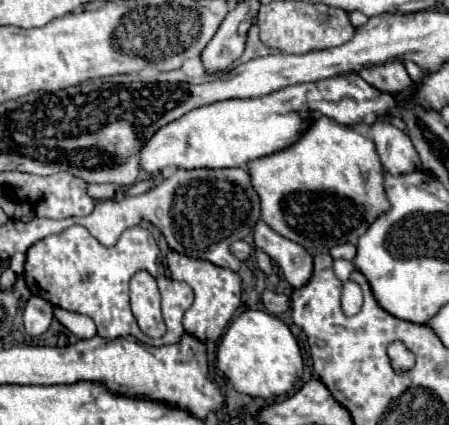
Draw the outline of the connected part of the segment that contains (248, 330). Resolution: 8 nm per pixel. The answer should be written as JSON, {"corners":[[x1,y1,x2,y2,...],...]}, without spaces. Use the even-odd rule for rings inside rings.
{"corners":[[244,310,232,320,216,356,220,372,238,392,264,400,288,394,302,376,302,354,290,328,280,318,262,310]]}

